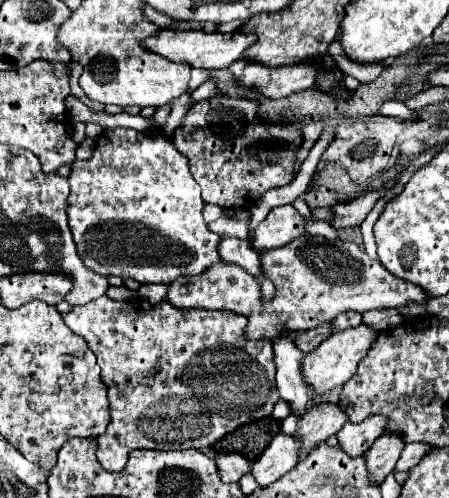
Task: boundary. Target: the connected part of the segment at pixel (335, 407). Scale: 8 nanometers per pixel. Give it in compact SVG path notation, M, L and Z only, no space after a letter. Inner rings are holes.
M321 402L313 404L301 418L295 436L303 436L303 452L309 452L315 444L327 440L347 422L347 414L339 404Z

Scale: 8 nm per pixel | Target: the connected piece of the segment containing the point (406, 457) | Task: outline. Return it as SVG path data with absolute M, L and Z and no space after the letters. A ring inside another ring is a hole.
M413 442L407 444L401 458L395 464L395 472L403 472L403 470L411 470L413 466L417 466L421 462L421 458L431 450L431 444L423 444L423 442Z

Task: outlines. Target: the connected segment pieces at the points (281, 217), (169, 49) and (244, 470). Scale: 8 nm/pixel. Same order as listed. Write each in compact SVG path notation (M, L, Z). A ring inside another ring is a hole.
M293 204L277 206L255 228L253 248L257 252L269 248L281 248L305 234L305 218L293 208Z
M161 30L159 36L153 36L151 40L145 40L143 44L147 44L147 48L151 48L151 52L159 52L161 56L165 56L171 62L187 62L193 68L229 68L233 62L241 60L243 52L253 46L257 42L255 34L247 34L247 32L229 32L229 34L221 34L221 32L203 32L203 30L185 30L185 32L175 32L175 30Z
M223 452L215 462L219 466L219 474L223 482L239 482L241 476L251 474L251 466L253 466L253 462L239 452Z

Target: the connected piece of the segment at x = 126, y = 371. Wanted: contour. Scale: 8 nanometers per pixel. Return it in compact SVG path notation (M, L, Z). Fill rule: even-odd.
M99 296L83 306L73 306L73 310L69 314L65 314L65 324L79 336L83 336L89 344L89 348L95 352L97 356L97 364L101 366L101 374L103 374L103 382L109 388L109 404L111 404L111 424L107 426L107 432L103 436L97 438L97 460L101 462L101 466L109 472L119 472L123 468L123 464L127 464L127 456L131 450L137 448L153 448L153 450L167 450L167 448L203 448L203 446L213 446L219 440L223 440L227 434L235 432L239 426L255 422L263 416L269 416L273 412L275 402L279 400L277 388L275 388L275 362L273 362L273 348L271 348L271 340L269 338L261 338L261 340L249 340L245 336L247 330L247 316L243 314L235 314L235 312L227 312L227 310L207 310L207 308L179 308L167 302L159 302L159 304L151 304L145 298L135 298L129 302L117 302L111 300L109 296Z

